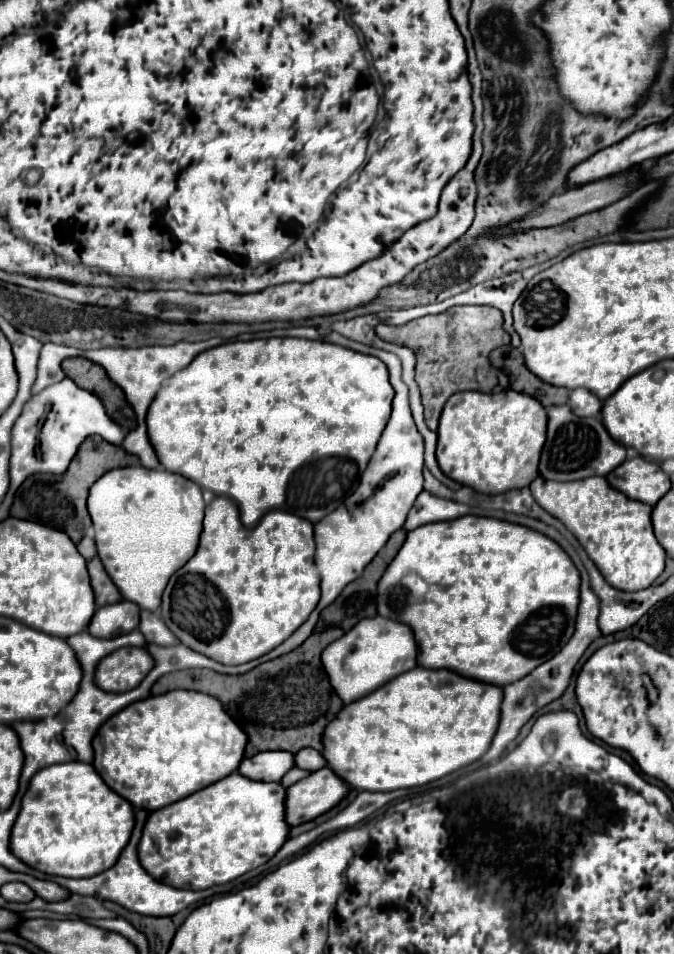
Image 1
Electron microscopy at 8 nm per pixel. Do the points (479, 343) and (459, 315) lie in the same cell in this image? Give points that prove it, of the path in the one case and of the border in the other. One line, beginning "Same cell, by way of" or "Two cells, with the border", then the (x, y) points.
Same cell, by way of (481, 342)

